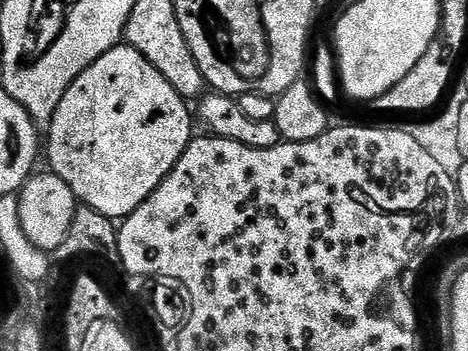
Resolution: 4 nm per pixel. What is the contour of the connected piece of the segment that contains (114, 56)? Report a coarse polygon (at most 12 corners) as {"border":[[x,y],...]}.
{"border":[[127,45],[66,89],[51,174],[123,221],[174,169],[194,115]]}

